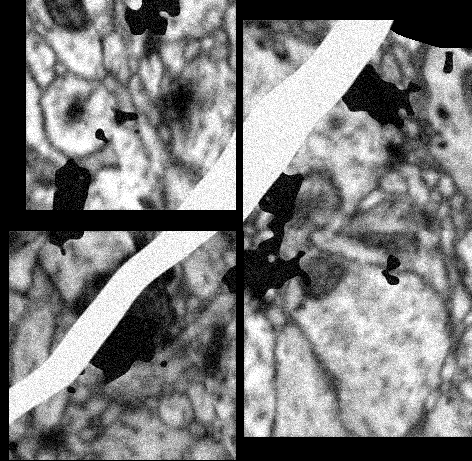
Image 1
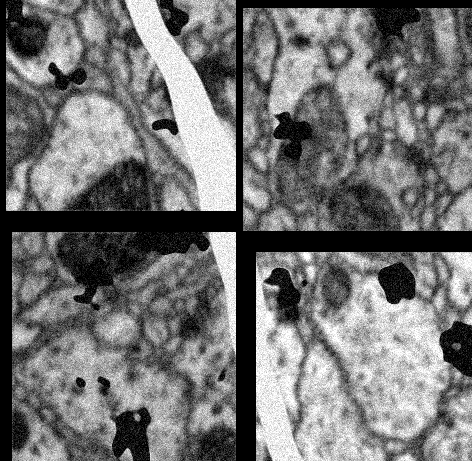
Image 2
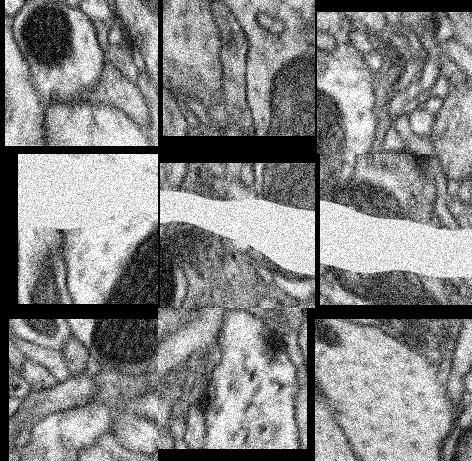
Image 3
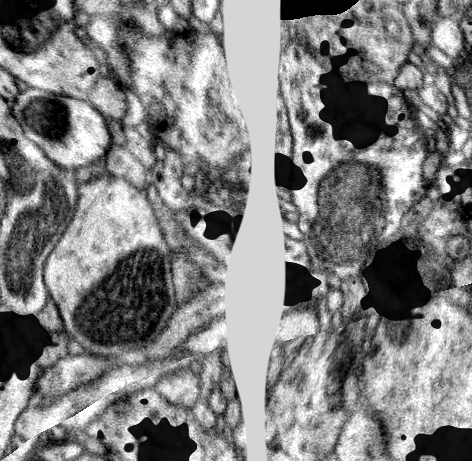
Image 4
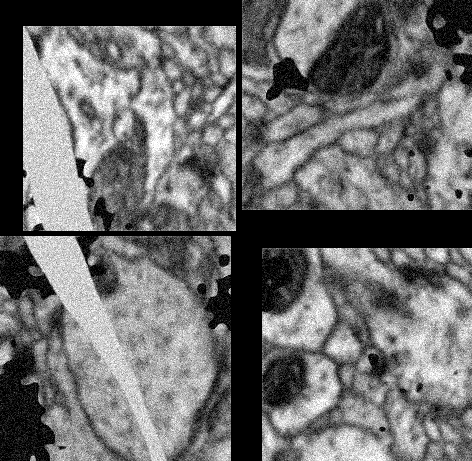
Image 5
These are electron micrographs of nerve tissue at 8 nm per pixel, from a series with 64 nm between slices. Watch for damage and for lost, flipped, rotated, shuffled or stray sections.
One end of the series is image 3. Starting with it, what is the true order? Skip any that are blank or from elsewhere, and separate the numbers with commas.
3, 5, 4, 2, 1

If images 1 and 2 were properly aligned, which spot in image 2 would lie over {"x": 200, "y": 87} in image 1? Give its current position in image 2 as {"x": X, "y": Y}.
{"x": 227, "y": 64}

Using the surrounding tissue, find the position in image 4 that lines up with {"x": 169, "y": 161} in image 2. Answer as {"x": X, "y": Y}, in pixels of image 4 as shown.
{"x": 193, "y": 246}

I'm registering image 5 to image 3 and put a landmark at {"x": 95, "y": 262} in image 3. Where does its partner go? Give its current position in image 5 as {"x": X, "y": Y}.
{"x": 305, "y": 28}

